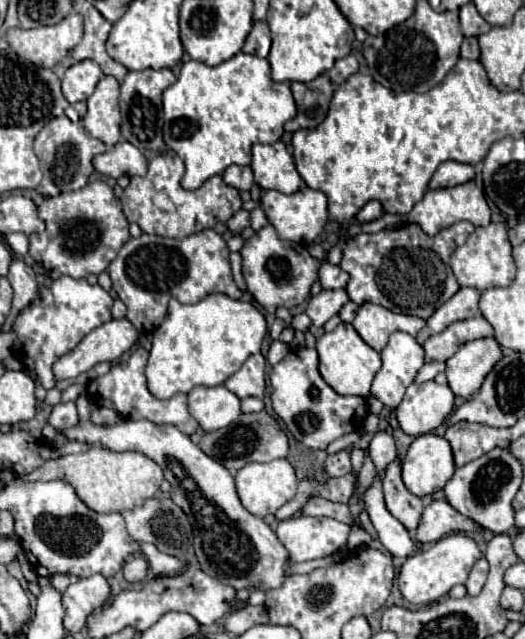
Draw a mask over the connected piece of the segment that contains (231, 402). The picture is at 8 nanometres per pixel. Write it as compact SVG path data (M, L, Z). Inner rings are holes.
M195 386L189 394L189 412L207 430L229 426L241 414L241 400L225 386Z

